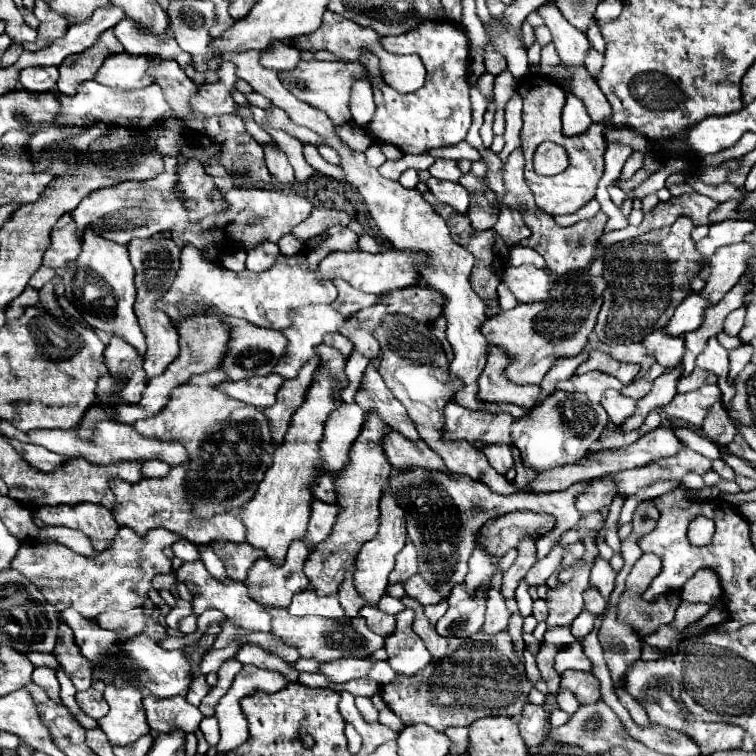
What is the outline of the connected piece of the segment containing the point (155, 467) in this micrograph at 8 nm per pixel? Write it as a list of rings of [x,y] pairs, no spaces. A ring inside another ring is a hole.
[[[146,461],[142,465],[144,477],[166,477],[168,471],[170,471],[170,465],[166,465],[164,461]]]

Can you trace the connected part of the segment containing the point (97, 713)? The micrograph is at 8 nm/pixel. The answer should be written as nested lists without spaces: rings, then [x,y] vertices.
[[[90,687],[82,693],[76,693],[76,701],[82,707],[82,711],[96,721],[108,713],[108,703],[104,701],[102,691],[96,691],[94,687]]]

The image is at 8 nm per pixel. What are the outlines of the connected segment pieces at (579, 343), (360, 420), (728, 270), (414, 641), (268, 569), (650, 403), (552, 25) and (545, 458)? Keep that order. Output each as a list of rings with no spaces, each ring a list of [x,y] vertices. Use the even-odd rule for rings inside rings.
[[[586,271],[564,275],[564,279],[554,285],[550,301],[516,305],[510,311],[500,311],[486,319],[480,333],[484,333],[488,343],[502,347],[510,359],[504,377],[514,383],[540,383],[558,359],[582,353],[596,325],[604,289],[606,281],[602,277],[590,277]]]
[[[340,405],[332,417],[328,417],[328,425],[324,429],[324,437],[320,441],[320,455],[324,457],[326,471],[340,471],[348,463],[348,449],[362,431],[366,413],[360,405]]]
[[[736,243],[716,249],[716,253],[710,257],[712,271],[702,295],[708,297],[710,303],[718,303],[742,277],[752,255],[754,247],[750,243]]]
[[[412,609],[396,613],[396,629],[386,637],[388,663],[396,673],[408,677],[416,675],[432,661],[424,641],[412,631],[412,621],[414,621]]]
[[[292,541],[290,549],[288,549],[288,555],[286,555],[286,561],[282,565],[276,565],[272,559],[268,557],[260,557],[248,571],[248,577],[244,583],[248,583],[248,587],[252,589],[252,597],[256,601],[260,601],[262,605],[266,607],[288,607],[290,605],[290,599],[292,595],[308,589],[308,577],[304,575],[304,563],[310,555],[312,547],[308,547],[304,541]]]
[[[680,365],[674,367],[674,369],[668,369],[664,375],[660,375],[660,377],[654,381],[652,391],[638,401],[636,413],[634,413],[632,417],[628,417],[618,429],[620,429],[622,433],[634,431],[634,429],[638,429],[638,427],[644,423],[644,419],[646,419],[646,415],[648,415],[650,411],[656,411],[656,409],[668,405],[668,403],[672,401],[672,397],[676,395],[676,383],[678,383],[680,375],[682,375],[682,367],[680,367]]]
[[[544,5],[538,9],[538,13],[552,33],[552,43],[556,45],[560,61],[570,69],[584,65],[584,59],[590,49],[586,37],[578,29],[568,25],[568,21],[562,17],[562,13],[556,7]]]
[[[554,391],[534,409],[530,409],[522,419],[512,423],[512,445],[518,447],[522,463],[540,473],[580,461],[598,445],[600,433],[608,427],[608,423],[610,417],[604,407],[590,403],[584,393]]]

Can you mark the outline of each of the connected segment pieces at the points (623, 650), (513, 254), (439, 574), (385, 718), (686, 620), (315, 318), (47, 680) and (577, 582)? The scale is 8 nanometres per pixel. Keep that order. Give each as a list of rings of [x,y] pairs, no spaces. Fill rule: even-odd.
[[[622,567],[622,571],[618,573],[616,587],[610,595],[608,611],[604,613],[604,619],[602,619],[602,625],[598,631],[598,639],[604,649],[604,659],[608,663],[612,679],[614,679],[614,689],[624,687],[626,671],[632,663],[636,663],[640,659],[640,651],[642,651],[642,641],[638,639],[636,631],[632,627],[628,627],[626,623],[618,621],[618,601],[624,593],[628,573],[630,573],[628,567]]]
[[[512,247],[510,249],[510,265],[512,267],[518,267],[518,265],[524,265],[524,263],[530,263],[530,265],[538,265],[538,267],[546,267],[546,261],[540,253],[536,253],[534,249],[528,249],[528,247]]]
[[[424,469],[400,471],[390,477],[390,485],[398,497],[400,507],[406,513],[408,537],[418,549],[418,573],[436,589],[440,589],[446,597],[456,583],[462,583],[468,573],[468,557],[476,543],[476,533],[488,519],[502,517],[512,511],[536,511],[550,513],[556,517],[556,529],[546,537],[536,541],[536,561],[544,559],[550,549],[558,543],[560,535],[576,525],[576,499],[580,493],[588,489],[588,483],[576,483],[570,489],[556,493],[510,493],[498,495],[492,493],[486,485],[472,481],[462,475],[444,475]]]
[[[385,707],[379,712],[379,722],[397,732],[400,732],[404,728],[404,724],[400,718],[397,717],[388,707]]]
[[[682,601],[680,607],[676,609],[676,619],[674,619],[672,625],[678,627],[678,629],[684,629],[690,623],[698,621],[700,617],[704,617],[710,609],[712,609],[710,603],[688,603],[688,601]]]
[[[324,303],[324,305],[308,305],[308,307],[302,307],[302,309],[296,309],[296,315],[292,315],[292,321],[294,323],[288,329],[282,331],[288,339],[288,353],[274,367],[274,373],[282,375],[286,379],[294,379],[300,373],[302,365],[308,363],[312,357],[316,357],[314,347],[322,343],[326,333],[336,333],[344,325],[346,317],[338,309],[334,309],[332,303]]]
[[[36,667],[34,673],[32,673],[32,683],[44,687],[46,693],[48,693],[54,701],[60,701],[60,697],[58,697],[60,685],[58,685],[58,681],[56,681],[54,669],[50,669],[50,667]]]
[[[584,567],[568,583],[558,583],[558,587],[548,589],[548,599],[546,599],[550,609],[550,615],[546,619],[548,627],[570,625],[580,615],[580,611],[584,609],[582,595],[590,587],[588,575],[590,575],[590,569]]]

